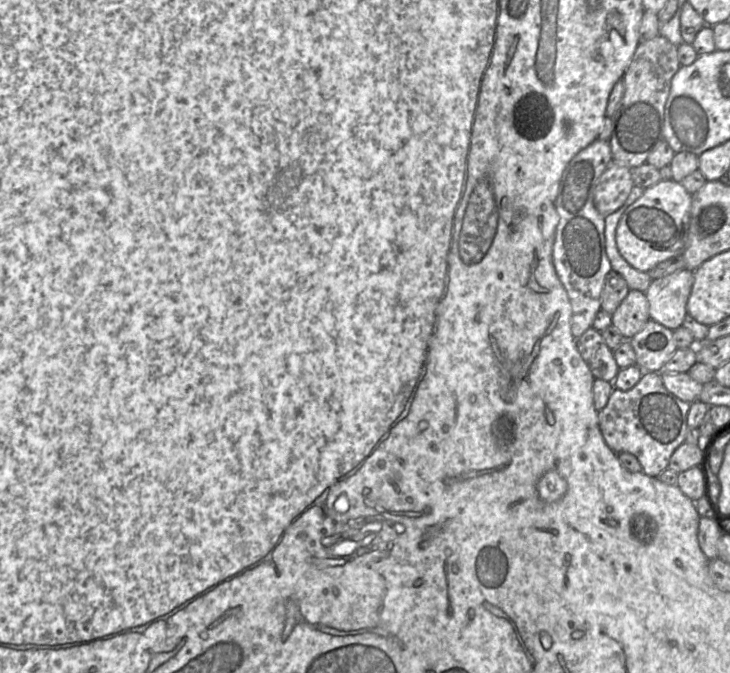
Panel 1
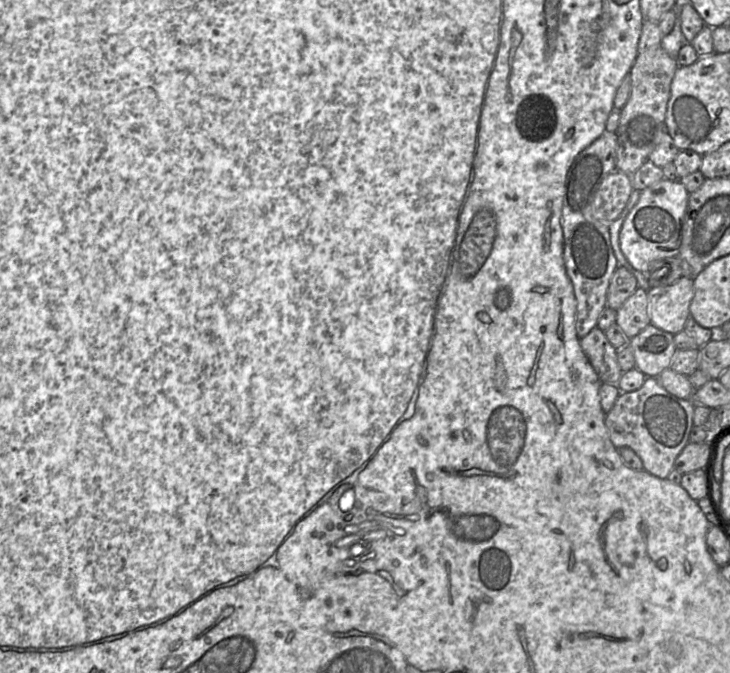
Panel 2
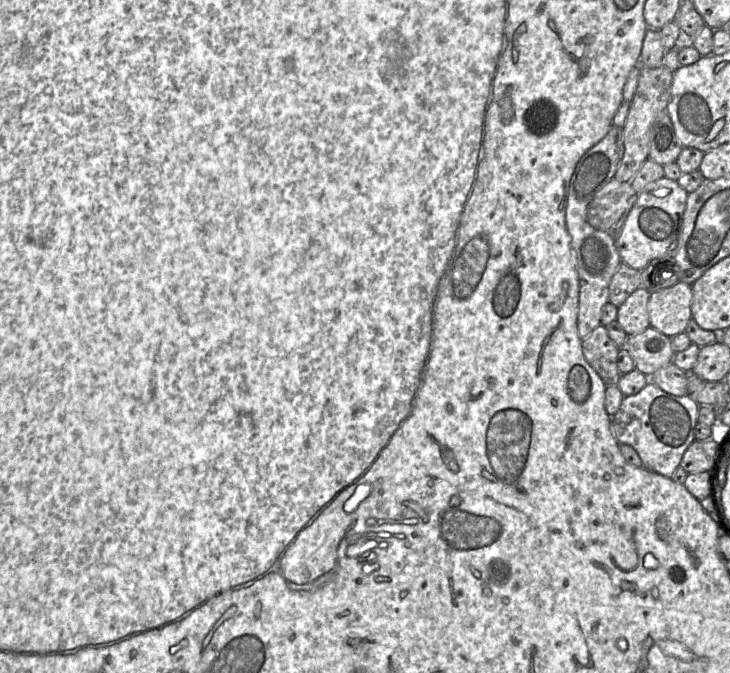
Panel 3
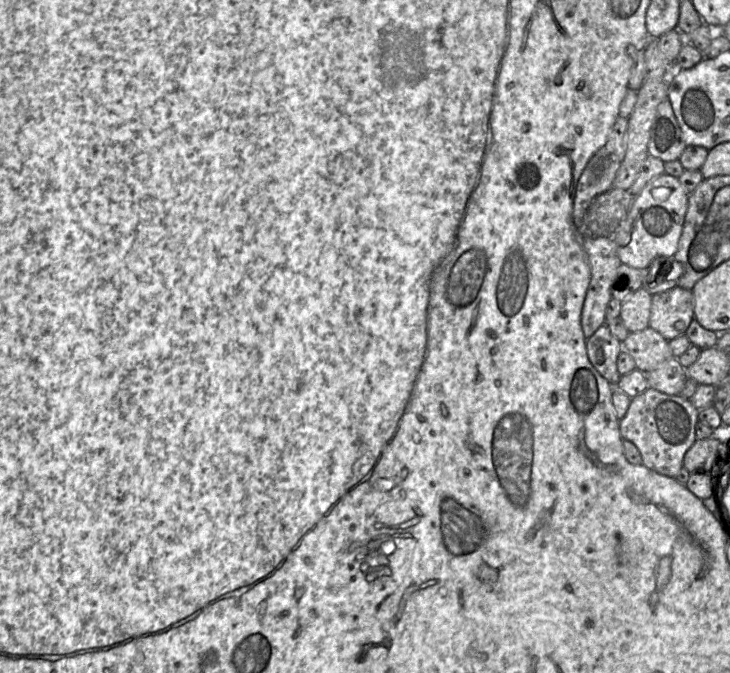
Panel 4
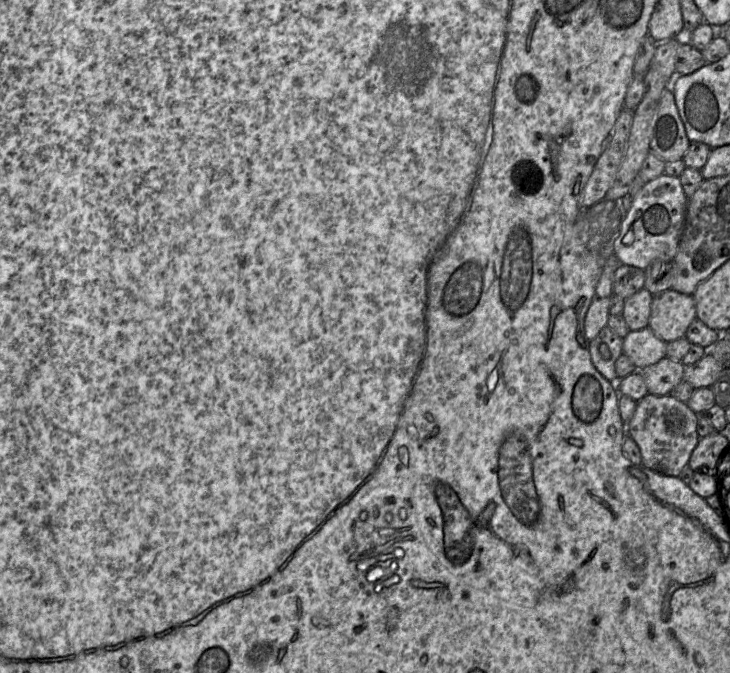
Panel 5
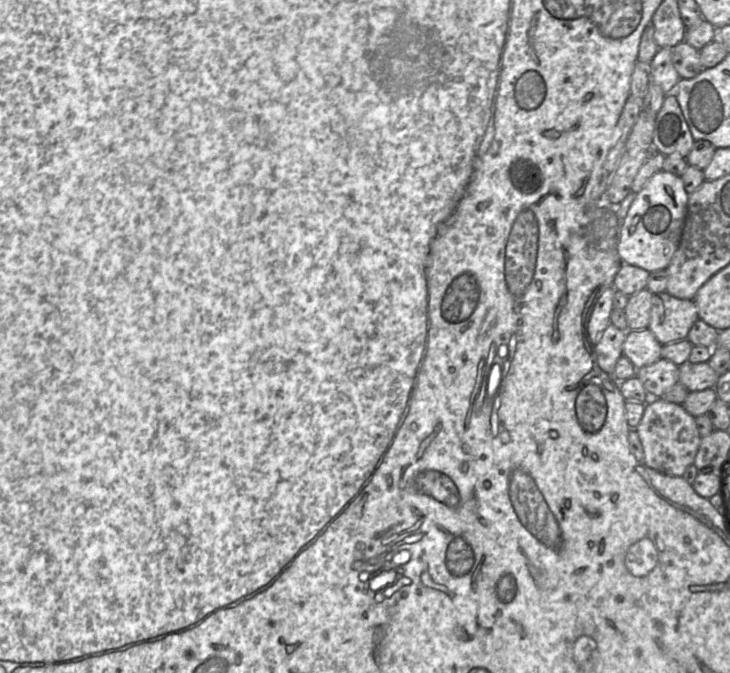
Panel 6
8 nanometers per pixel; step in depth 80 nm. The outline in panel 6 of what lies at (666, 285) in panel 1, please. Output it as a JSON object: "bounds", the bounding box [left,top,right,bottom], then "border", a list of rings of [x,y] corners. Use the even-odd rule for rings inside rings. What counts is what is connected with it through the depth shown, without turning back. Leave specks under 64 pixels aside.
{"bounds":[648,291,698,345],"border":[[[667,291],[653,294],[648,328],[662,345],[687,339],[698,319],[694,300],[677,298]]]}

